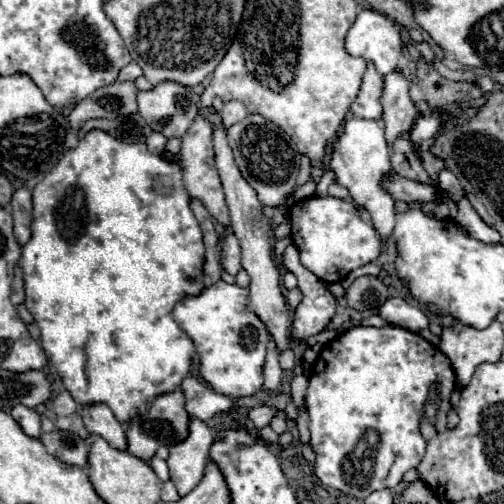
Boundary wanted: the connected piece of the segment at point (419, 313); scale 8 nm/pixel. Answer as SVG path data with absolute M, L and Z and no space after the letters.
M402 298L386 300L378 314L384 320L400 324L400 326L406 326L406 328L410 328L414 332L429 327L429 319L425 312L417 304L412 306L410 301L402 300Z

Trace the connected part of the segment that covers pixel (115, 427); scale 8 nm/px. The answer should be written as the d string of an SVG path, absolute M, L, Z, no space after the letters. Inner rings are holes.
M86 404L82 408L82 420L90 434L98 434L114 448L126 450L124 426L116 420L116 416L106 404Z

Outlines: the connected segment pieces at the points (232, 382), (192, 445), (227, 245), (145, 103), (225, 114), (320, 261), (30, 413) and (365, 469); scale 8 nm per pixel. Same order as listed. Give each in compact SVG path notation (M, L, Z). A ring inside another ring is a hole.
M216 282L196 296L186 296L174 306L174 320L192 338L200 356L200 376L218 394L240 398L262 388L264 358L268 346L266 326L248 310L248 288Z
M190 418L188 438L170 446L170 456L166 462L170 468L170 480L180 496L186 496L200 482L212 442L214 434L208 430L208 426L198 418Z
M234 234L226 236L224 242L222 242L222 268L228 272L228 274L236 274L240 270L240 244L236 240Z
M166 80L152 90L138 92L138 112L152 130L164 134L166 138L182 138L184 132L192 126L192 120L198 116L198 94L194 94L192 88Z
M230 100L224 104L224 110L222 110L222 124L226 128L230 128L232 124L244 120L248 116L248 110L244 108L244 104L240 104L240 100Z
M306 198L288 210L292 222L290 238L300 252L300 262L326 284L340 282L348 272L372 262L380 254L380 240L374 226L362 222L356 204L340 198Z
M18 404L18 406L12 408L12 418L22 426L22 430L28 436L32 436L32 438L38 438L40 436L40 432L42 432L40 430L40 416L38 416L36 410Z
M356 326L340 334L318 354L320 370L312 370L304 406L308 412L308 428L312 434L310 446L316 452L314 472L324 486L336 488L354 498L366 498L374 490L396 486L404 472L416 468L426 452L426 440L422 438L418 424L422 418L422 404L428 398L428 388L440 382L442 406L438 412L436 430L446 430L446 416L450 412L450 394L456 384L456 376L448 356L438 352L422 336L398 328L398 326Z

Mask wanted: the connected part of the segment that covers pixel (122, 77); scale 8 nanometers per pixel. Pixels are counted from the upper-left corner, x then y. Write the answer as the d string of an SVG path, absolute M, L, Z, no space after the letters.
M130 62L128 66L124 66L118 74L118 80L120 82L126 82L126 80L136 80L138 76L142 76L142 68L136 64L136 62Z

